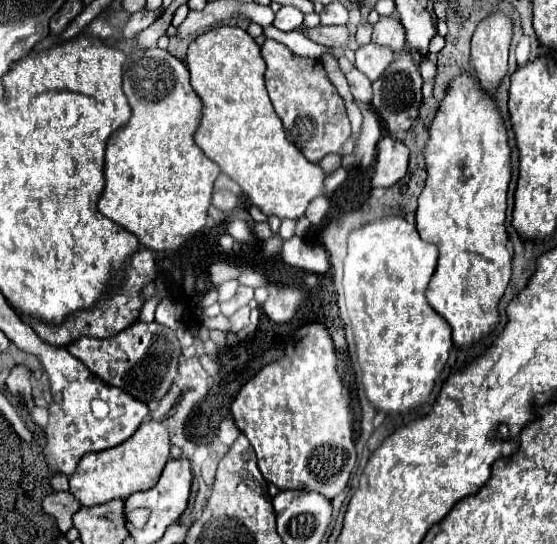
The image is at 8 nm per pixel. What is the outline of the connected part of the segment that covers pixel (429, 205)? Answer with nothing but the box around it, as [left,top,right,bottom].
[415,72,511,346]

